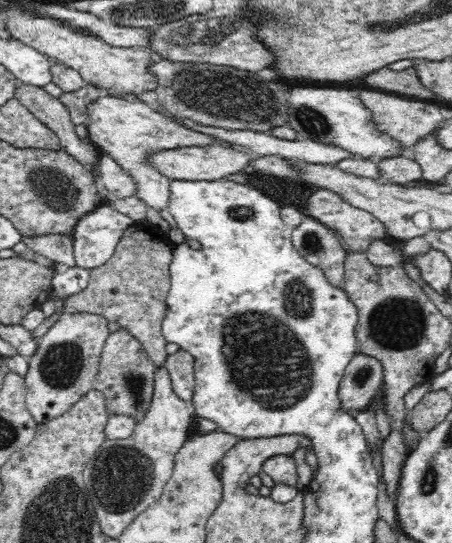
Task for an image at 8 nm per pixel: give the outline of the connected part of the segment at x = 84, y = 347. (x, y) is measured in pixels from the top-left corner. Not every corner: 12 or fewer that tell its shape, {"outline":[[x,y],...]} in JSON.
{"outline":[[65,311],[38,340],[24,381],[39,424],[93,389],[110,332]]}

